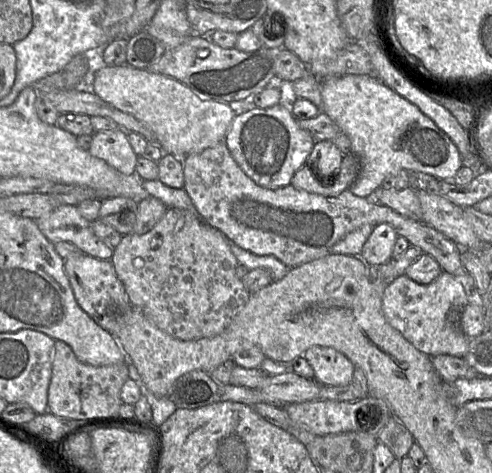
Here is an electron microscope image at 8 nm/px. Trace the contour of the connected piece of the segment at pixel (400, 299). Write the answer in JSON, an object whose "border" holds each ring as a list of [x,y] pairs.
{"border":[[[444,271],[429,284],[419,284],[401,275],[386,284],[382,298],[382,310],[389,324],[416,349],[431,357],[463,357],[467,353],[470,338],[464,334],[460,325],[462,312],[467,304],[460,278]]]}

